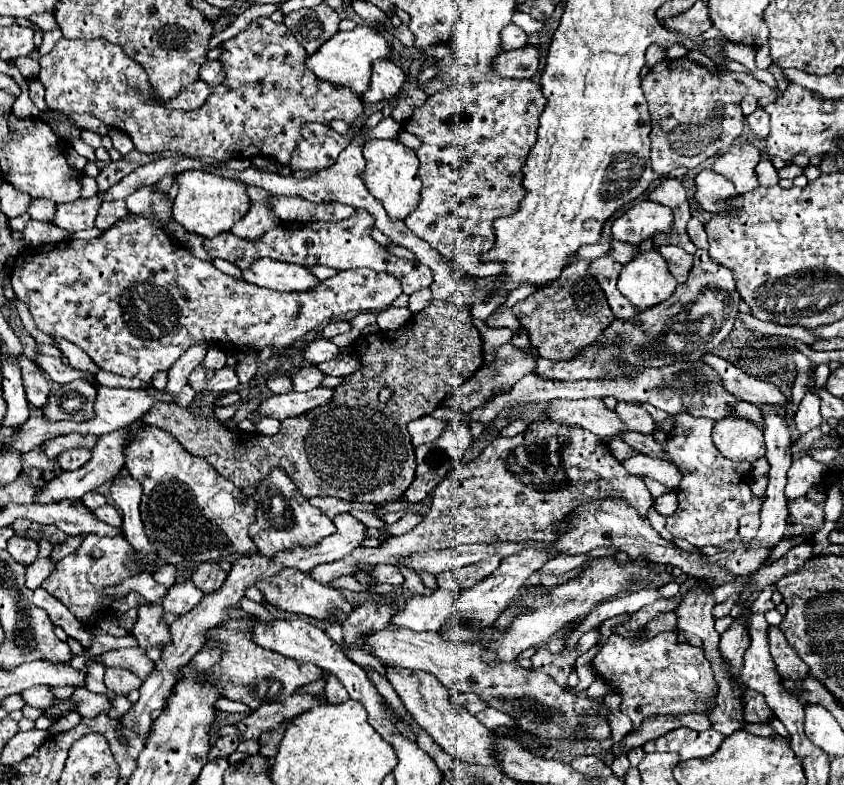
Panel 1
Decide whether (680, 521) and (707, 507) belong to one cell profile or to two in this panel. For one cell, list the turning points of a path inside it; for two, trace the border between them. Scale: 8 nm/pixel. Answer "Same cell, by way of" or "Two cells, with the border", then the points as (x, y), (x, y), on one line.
Same cell, by way of (696, 514)

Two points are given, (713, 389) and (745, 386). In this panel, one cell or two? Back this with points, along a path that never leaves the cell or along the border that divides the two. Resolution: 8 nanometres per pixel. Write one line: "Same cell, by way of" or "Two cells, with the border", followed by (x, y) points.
Two cells, with the border (705, 363), (716, 370), (726, 391), (732, 392), (732, 395), (740, 396), (740, 399), (744, 399), (748, 403), (762, 407)

